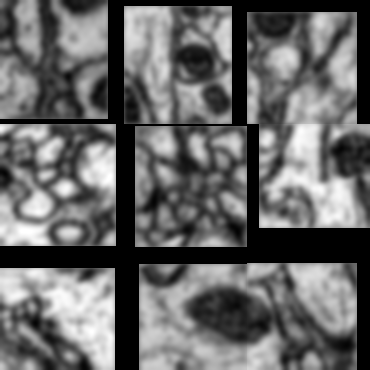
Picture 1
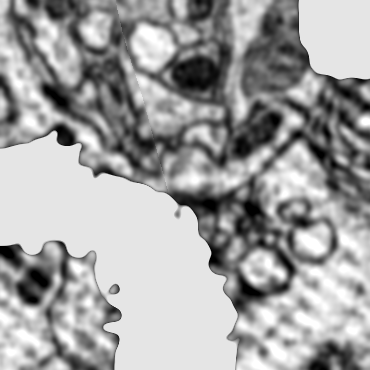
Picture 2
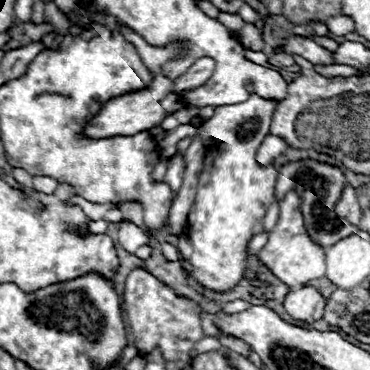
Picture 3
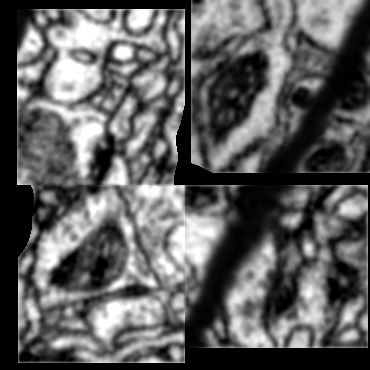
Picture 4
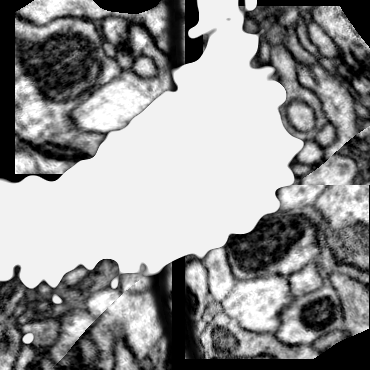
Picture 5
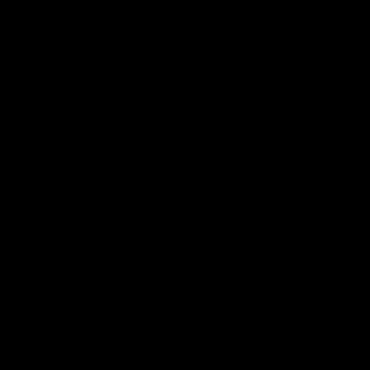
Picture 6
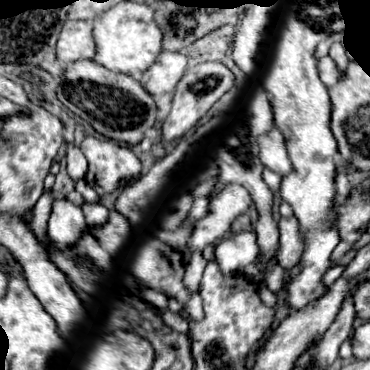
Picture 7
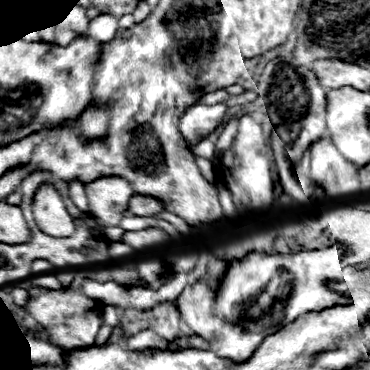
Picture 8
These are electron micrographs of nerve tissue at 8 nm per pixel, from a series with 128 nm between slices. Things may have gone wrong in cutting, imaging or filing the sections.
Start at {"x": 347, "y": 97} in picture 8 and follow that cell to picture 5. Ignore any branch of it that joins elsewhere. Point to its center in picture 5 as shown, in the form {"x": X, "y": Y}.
{"x": 252, "y": 303}

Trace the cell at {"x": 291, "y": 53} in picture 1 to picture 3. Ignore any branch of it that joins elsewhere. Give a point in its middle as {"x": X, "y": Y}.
{"x": 304, "y": 304}

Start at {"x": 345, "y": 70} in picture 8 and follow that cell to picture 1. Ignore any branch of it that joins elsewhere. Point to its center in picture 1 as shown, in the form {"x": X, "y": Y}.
{"x": 205, "y": 24}

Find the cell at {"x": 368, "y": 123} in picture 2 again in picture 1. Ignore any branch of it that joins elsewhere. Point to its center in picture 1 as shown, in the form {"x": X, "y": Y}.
{"x": 39, "y": 131}

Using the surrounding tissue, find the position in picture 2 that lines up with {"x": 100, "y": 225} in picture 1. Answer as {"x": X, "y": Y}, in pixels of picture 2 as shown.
{"x": 281, "y": 228}

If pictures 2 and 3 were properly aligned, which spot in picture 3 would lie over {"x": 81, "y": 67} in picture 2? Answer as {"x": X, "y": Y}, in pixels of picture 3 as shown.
{"x": 267, "y": 320}

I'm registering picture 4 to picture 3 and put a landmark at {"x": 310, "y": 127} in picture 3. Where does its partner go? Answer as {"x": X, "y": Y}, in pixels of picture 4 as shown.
{"x": 30, "y": 116}

